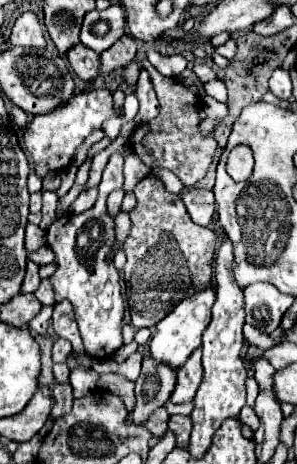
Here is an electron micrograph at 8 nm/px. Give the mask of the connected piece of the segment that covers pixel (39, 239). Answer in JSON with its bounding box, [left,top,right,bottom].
[26,222,46,252]

